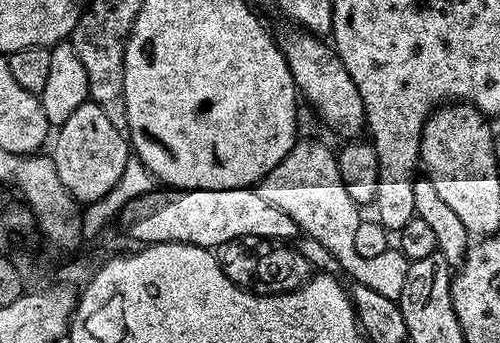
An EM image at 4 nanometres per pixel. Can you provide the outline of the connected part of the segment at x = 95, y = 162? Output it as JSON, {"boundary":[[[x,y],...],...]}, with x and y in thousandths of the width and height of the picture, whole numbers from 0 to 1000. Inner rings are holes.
{"boundary":[[[182,292],[168,297],[140,335],[140,350],[110,382],[100,452],[132,560],[160,595],[204,583],[236,536],[260,458],[260,417],[250,382],[230,367]],[[112,402],[112,417],[110,414]]]}

